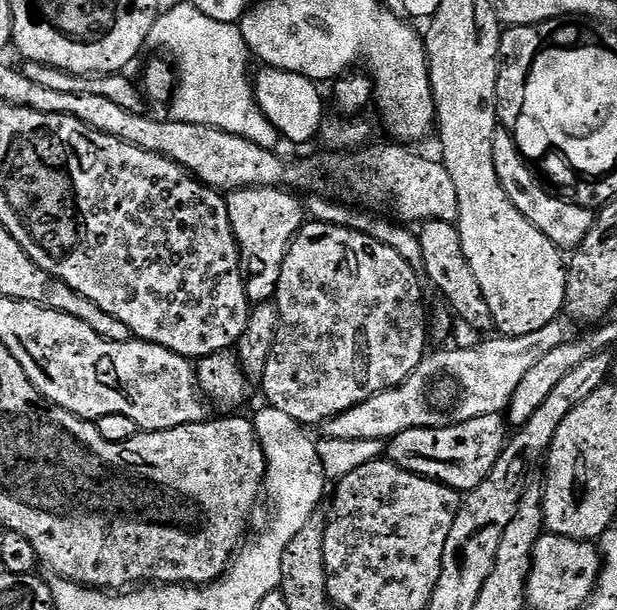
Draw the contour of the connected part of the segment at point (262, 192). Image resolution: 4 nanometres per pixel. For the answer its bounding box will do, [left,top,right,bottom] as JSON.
[226,187,304,306]

